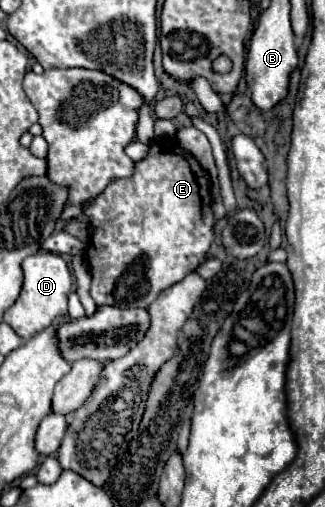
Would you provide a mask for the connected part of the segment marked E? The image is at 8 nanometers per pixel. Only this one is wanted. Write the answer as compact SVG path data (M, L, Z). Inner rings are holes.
M156 139L150 143L148 157L136 163L132 177L116 179L96 197L90 207L84 209L90 217L90 225L94 227L84 259L92 275L90 295L98 307L148 307L164 289L182 281L204 261L214 239L208 183L206 171L192 157L192 153L182 149L176 141Z

